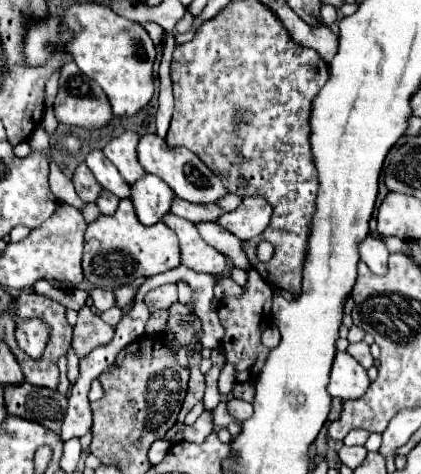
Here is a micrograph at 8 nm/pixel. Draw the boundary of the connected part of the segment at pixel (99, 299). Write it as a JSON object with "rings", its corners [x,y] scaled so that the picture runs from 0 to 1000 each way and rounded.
{"rings":[[[216,610],[211,622],[221,631],[221,643],[235,656],[254,656],[254,652],[273,648],[273,618],[268,614],[254,614],[254,610]]]}

